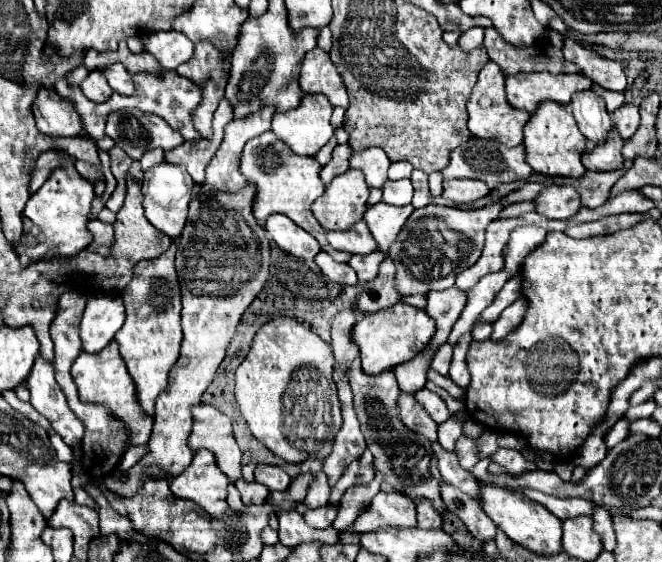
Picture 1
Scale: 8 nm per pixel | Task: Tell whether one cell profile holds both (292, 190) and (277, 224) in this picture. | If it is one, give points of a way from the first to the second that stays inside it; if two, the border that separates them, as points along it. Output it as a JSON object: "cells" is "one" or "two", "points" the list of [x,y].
{"cells":"two","points":[[264,226],[273,214],[284,214],[317,240],[321,245],[321,250]]}

